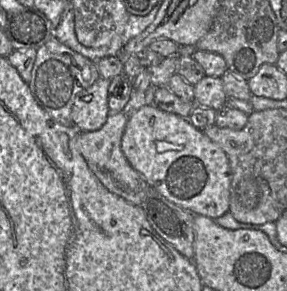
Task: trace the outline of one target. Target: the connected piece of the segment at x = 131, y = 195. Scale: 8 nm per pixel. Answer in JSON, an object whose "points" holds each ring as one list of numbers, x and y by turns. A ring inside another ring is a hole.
{"points":[[126,111,109,114,107,121,100,129,89,132,78,131,76,146,90,170,105,188,127,202,141,206,150,187,142,175,131,166,121,149,128,114]]}

